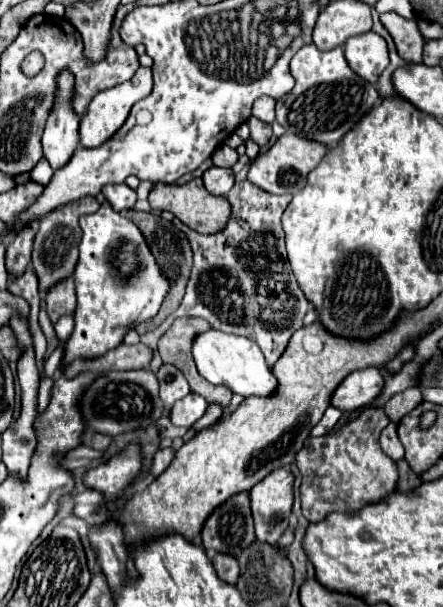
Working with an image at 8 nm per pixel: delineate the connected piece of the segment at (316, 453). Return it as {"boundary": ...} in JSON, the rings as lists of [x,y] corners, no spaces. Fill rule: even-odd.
{"boundary":[[[368,409],[362,417],[352,419],[340,427],[332,439],[306,439],[302,453],[296,455],[296,467],[302,473],[300,499],[302,515],[310,523],[324,521],[330,513],[356,513],[364,505],[372,505],[394,493],[398,471],[380,449],[378,437],[388,425],[388,417],[382,409]]]}

